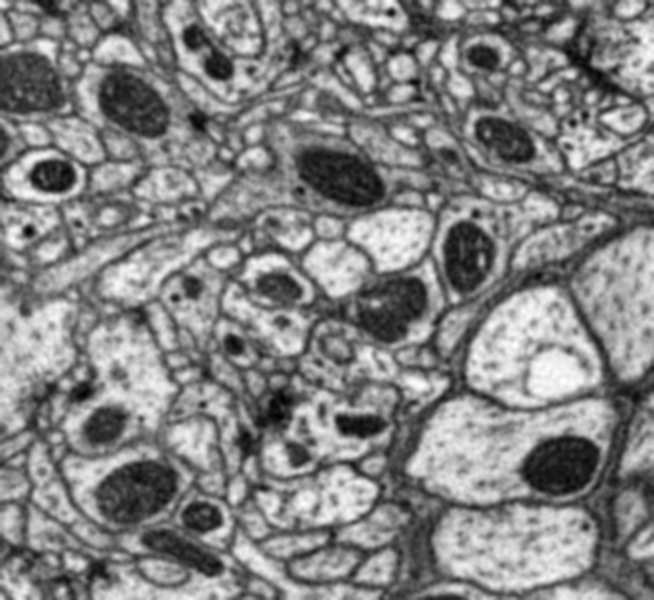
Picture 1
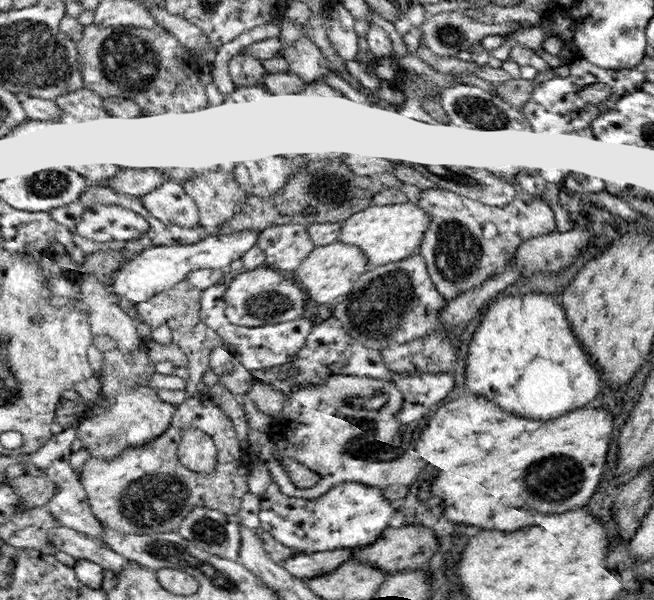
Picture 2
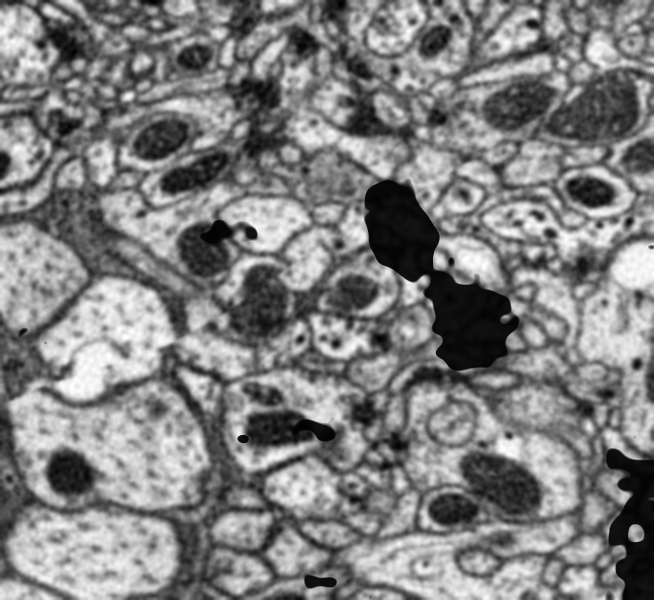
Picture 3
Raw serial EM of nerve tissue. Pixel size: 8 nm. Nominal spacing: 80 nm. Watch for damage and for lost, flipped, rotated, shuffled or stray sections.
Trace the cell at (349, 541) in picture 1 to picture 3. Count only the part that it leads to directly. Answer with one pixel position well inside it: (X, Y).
(248, 530)

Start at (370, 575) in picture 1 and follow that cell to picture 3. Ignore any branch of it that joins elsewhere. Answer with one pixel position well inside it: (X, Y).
(240, 574)

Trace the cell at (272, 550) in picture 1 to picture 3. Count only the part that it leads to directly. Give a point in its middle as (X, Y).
(332, 535)

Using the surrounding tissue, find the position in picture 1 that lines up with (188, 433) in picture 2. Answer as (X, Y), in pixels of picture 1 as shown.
(189, 412)

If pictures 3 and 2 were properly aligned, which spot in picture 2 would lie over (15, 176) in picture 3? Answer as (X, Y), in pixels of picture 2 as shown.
(632, 138)

